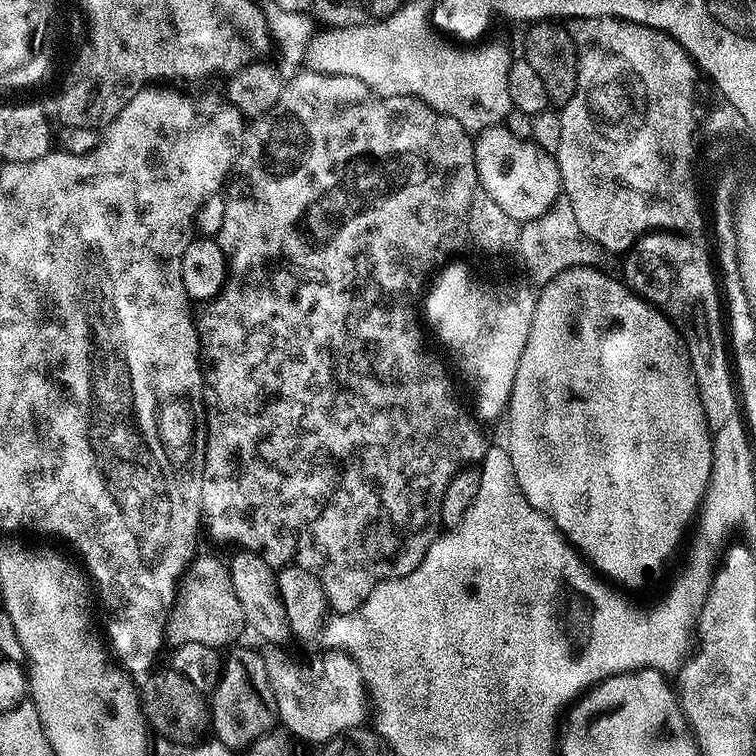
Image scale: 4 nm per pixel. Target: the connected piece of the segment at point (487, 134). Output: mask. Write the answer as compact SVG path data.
M506 127L485 128L474 140L476 173L482 190L510 218L521 222L533 220L546 210L554 201L561 199L560 168L549 153L533 144L531 139L516 138Z

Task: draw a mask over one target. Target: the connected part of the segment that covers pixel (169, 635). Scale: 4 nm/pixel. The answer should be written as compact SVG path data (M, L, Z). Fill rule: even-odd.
M197 555L180 578L176 600L164 627L165 641L173 649L186 646L186 642L202 642L202 646L224 650L235 645L243 632L246 632L244 611L238 594L234 594L228 564L212 556Z

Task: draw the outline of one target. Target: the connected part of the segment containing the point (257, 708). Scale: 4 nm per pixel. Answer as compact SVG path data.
M233 647L227 653L218 686L210 694L210 728L215 739L228 748L248 750L256 740L273 731L278 717L263 655L252 648L240 647Z

